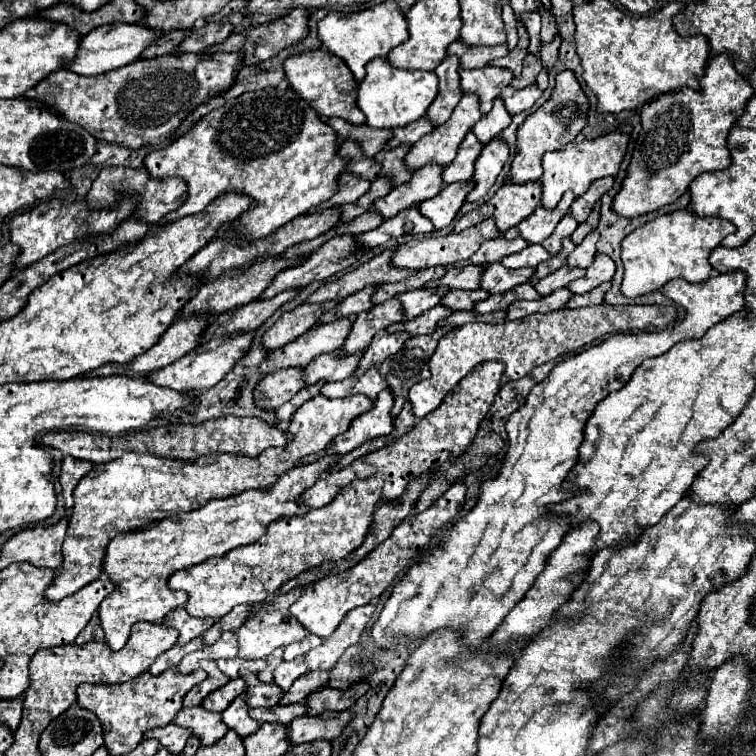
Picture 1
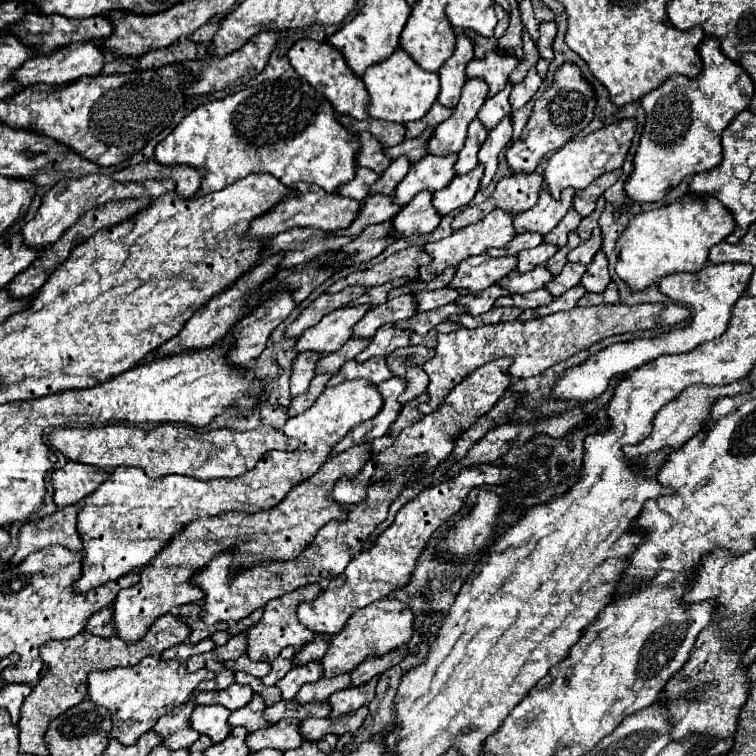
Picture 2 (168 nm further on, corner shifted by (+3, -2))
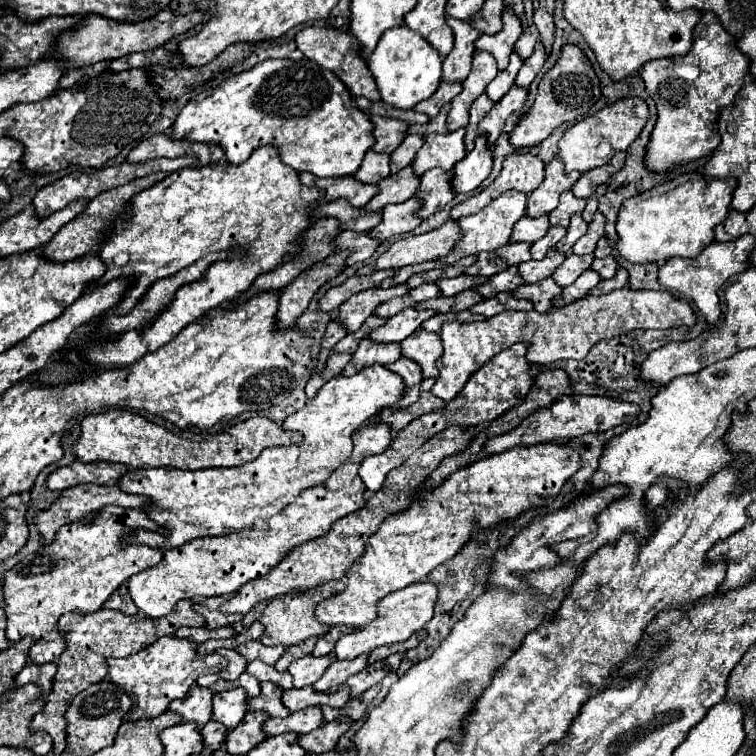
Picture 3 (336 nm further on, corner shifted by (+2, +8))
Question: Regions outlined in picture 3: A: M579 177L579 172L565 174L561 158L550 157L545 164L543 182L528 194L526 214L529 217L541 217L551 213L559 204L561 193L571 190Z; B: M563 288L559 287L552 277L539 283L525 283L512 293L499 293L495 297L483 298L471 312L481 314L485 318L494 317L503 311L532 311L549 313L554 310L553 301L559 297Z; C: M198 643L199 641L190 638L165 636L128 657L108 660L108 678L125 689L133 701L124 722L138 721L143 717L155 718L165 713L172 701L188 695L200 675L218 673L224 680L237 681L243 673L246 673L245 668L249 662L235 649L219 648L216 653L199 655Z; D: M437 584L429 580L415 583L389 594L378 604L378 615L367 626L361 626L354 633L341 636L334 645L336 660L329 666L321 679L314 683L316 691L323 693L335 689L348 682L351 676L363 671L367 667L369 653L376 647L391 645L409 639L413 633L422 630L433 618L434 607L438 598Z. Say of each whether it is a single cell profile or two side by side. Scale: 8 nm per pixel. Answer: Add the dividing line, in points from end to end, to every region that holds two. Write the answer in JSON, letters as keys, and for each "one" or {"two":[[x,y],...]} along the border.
{"A":"one","B":{"two":[[512,293],[517,298],[528,299],[533,304],[534,309]]},"C":{"two":[[215,653],[220,654],[227,662],[225,667],[218,673]]},"D":{"two":[[368,654],[365,652],[354,658],[336,660]]}}

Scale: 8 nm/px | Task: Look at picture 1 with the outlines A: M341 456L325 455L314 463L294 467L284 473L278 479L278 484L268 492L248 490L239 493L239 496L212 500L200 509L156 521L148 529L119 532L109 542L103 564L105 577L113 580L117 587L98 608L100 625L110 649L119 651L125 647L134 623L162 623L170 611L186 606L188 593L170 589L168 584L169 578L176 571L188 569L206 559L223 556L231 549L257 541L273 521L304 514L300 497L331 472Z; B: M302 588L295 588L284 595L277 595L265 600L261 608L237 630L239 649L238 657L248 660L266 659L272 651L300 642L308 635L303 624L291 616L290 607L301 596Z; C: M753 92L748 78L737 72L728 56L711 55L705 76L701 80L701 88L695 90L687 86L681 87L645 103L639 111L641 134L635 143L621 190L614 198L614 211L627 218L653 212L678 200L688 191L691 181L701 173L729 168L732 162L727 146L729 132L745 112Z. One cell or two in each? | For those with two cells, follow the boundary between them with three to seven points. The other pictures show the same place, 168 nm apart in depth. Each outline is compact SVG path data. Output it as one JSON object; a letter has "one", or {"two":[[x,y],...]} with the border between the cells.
{"A":"one","B":"one","C":"one"}

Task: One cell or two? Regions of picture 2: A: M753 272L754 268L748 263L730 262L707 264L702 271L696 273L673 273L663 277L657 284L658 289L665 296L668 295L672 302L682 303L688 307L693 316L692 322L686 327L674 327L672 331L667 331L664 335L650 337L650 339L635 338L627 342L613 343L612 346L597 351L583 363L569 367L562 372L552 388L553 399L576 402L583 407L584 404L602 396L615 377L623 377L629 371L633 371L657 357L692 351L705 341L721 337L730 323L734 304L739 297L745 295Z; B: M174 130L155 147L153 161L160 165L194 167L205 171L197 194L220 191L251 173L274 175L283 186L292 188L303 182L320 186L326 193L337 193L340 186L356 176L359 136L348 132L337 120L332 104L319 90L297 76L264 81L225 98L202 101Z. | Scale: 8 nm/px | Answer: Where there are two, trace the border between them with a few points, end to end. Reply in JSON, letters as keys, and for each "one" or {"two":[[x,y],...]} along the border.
{"A":"one","B":"one"}

